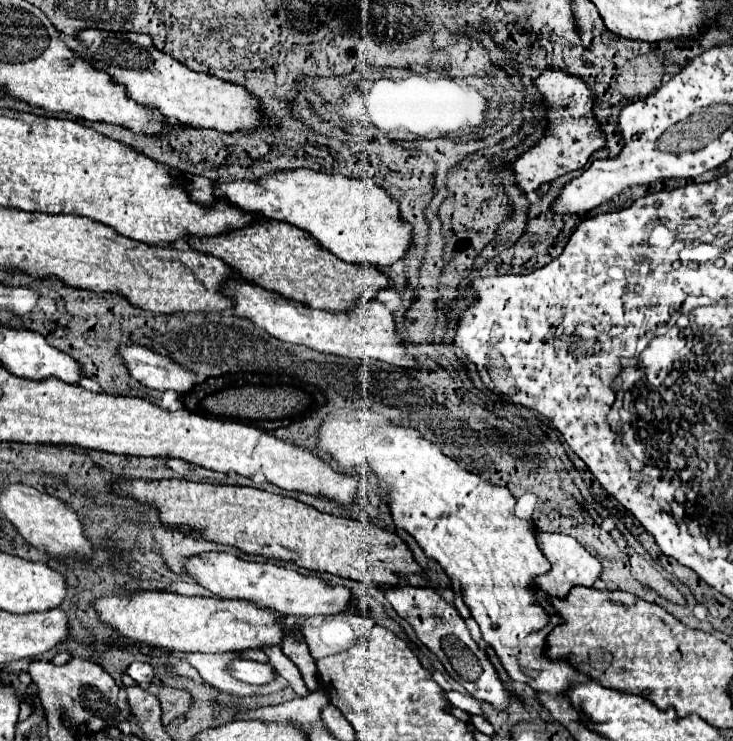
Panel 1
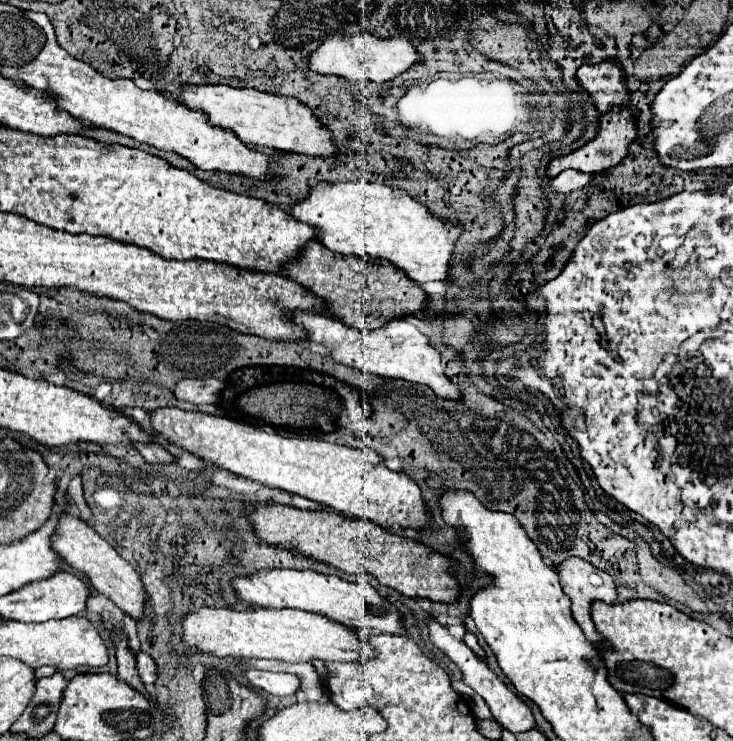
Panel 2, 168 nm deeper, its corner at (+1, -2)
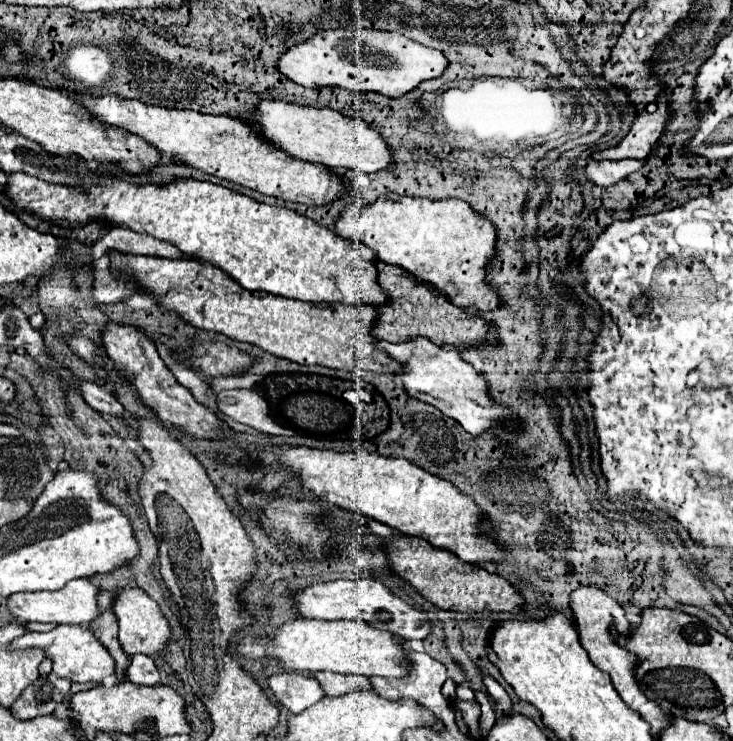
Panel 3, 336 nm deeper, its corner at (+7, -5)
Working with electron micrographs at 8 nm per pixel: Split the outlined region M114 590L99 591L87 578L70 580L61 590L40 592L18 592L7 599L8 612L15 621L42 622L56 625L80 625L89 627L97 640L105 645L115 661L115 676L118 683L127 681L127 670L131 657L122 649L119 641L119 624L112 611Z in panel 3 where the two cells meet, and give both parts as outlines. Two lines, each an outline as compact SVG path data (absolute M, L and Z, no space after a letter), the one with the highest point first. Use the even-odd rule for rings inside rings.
M87 578L70 580L61 590L40 592L18 592L7 599L8 612L15 621L42 622L56 625L80 625L89 627L90 622L98 617L97 596L99 589Z
M114 590L101 591L97 596L99 610L98 617L89 624L89 629L97 640L105 645L106 650L115 661L115 676L118 683L127 681L127 670L131 664L131 657L122 649L119 641L119 624L112 611Z

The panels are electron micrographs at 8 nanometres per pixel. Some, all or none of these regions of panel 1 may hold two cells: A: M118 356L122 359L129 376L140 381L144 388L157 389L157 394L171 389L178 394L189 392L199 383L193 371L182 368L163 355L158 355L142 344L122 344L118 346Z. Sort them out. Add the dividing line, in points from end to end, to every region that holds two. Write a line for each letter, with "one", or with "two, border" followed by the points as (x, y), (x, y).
A: one

